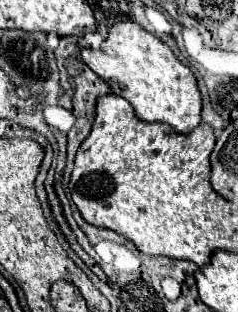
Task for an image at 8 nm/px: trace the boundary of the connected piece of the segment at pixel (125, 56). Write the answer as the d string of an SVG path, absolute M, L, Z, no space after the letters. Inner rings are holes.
M117 22L107 40L97 48L81 50L83 62L99 74L115 94L123 96L137 112L141 120L165 122L177 132L191 132L201 124L203 98L197 86L197 78L189 66L181 64L173 50L157 36L149 34L135 22Z

